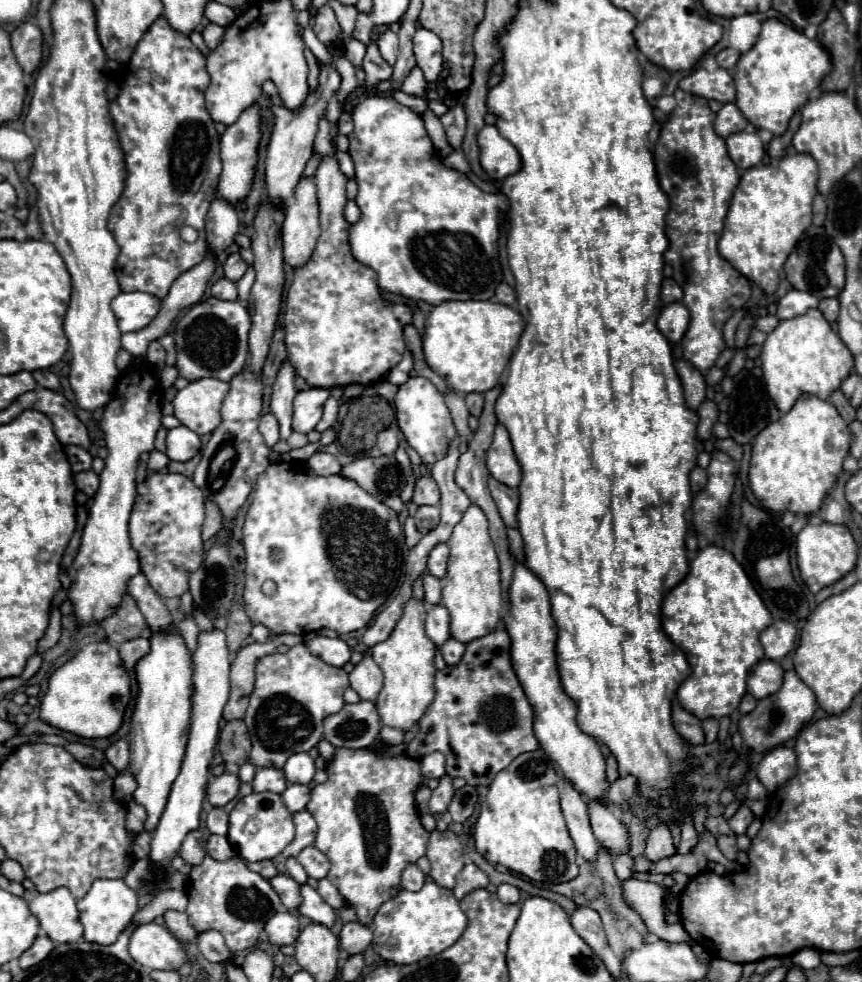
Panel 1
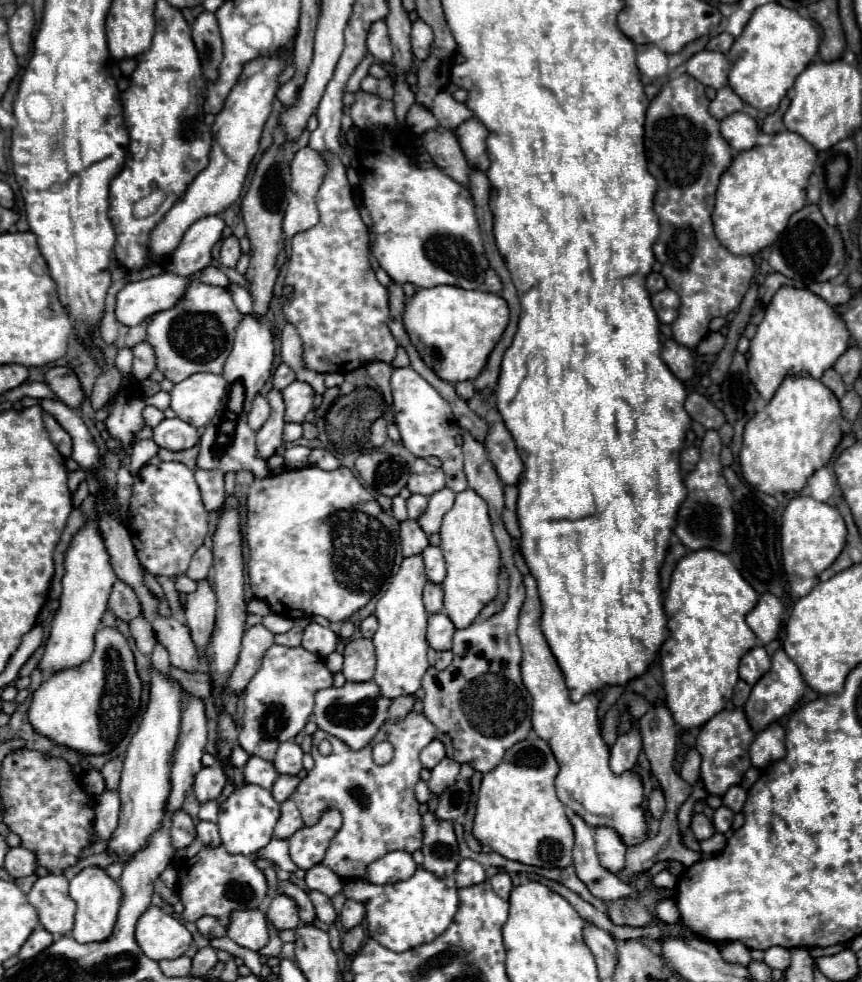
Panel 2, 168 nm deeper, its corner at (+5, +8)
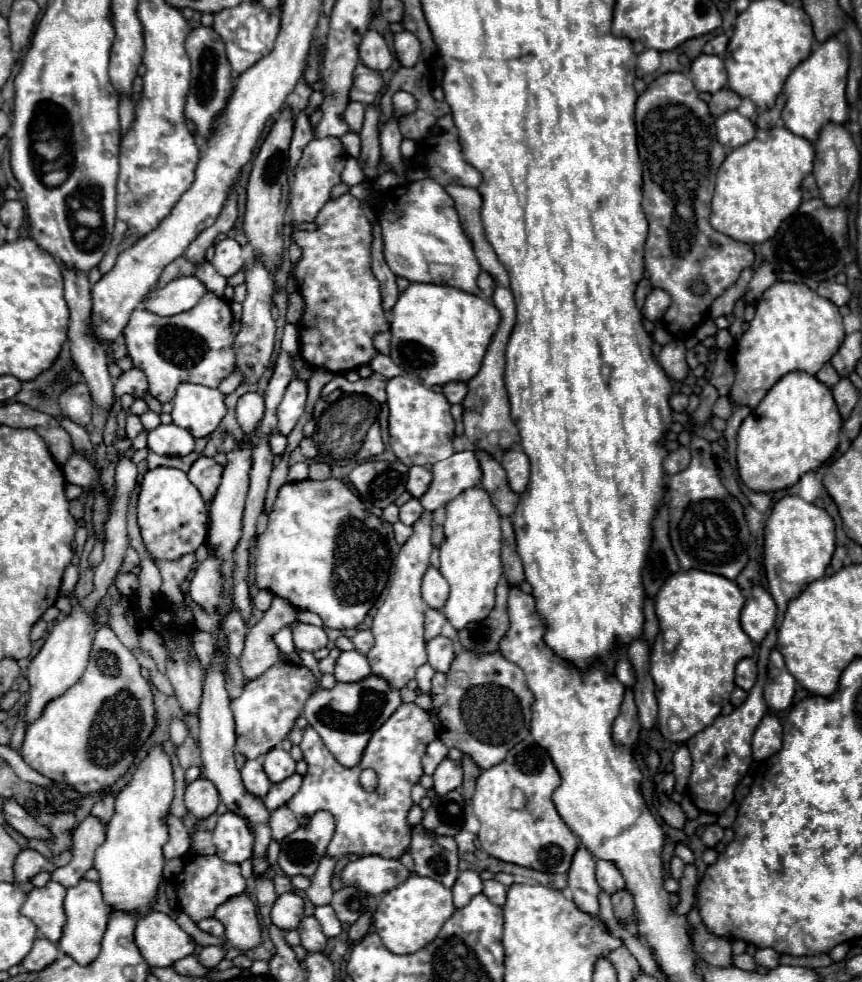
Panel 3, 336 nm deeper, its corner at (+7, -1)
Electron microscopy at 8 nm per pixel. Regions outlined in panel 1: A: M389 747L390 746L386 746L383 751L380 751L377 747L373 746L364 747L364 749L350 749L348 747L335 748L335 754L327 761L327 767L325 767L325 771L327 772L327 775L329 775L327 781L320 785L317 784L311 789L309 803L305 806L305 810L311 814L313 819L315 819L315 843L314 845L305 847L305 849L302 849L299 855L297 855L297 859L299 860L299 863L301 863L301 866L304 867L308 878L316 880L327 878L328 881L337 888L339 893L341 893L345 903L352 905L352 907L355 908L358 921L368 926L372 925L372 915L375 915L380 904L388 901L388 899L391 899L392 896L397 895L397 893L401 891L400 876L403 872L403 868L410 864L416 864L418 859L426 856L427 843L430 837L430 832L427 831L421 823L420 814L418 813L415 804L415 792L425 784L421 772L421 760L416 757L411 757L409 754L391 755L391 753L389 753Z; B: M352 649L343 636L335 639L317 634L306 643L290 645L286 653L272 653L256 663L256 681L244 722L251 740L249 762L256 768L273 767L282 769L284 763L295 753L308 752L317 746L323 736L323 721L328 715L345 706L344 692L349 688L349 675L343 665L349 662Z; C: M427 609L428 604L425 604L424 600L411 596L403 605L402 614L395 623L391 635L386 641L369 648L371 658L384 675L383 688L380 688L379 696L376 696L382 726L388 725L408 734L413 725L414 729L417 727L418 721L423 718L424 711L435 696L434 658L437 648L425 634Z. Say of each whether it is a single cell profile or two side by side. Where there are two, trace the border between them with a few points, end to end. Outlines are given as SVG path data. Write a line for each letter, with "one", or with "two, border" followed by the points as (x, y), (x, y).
A: two, border (313, 845), (330, 862), (326, 877)
B: two, border (305, 643), (306, 647), (313, 654), (328, 664), (341, 668)
C: one

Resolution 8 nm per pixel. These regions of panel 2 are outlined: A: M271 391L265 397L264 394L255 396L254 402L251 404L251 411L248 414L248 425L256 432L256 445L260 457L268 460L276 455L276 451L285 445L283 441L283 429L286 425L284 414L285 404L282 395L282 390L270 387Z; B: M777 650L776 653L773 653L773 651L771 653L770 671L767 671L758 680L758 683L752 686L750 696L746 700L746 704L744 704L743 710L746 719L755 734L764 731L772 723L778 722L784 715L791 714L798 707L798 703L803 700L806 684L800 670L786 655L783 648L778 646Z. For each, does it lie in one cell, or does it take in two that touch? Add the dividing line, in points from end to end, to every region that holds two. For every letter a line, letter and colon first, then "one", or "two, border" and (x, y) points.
A: two, border (265, 397), (269, 404), (270, 412), (257, 432)
B: one

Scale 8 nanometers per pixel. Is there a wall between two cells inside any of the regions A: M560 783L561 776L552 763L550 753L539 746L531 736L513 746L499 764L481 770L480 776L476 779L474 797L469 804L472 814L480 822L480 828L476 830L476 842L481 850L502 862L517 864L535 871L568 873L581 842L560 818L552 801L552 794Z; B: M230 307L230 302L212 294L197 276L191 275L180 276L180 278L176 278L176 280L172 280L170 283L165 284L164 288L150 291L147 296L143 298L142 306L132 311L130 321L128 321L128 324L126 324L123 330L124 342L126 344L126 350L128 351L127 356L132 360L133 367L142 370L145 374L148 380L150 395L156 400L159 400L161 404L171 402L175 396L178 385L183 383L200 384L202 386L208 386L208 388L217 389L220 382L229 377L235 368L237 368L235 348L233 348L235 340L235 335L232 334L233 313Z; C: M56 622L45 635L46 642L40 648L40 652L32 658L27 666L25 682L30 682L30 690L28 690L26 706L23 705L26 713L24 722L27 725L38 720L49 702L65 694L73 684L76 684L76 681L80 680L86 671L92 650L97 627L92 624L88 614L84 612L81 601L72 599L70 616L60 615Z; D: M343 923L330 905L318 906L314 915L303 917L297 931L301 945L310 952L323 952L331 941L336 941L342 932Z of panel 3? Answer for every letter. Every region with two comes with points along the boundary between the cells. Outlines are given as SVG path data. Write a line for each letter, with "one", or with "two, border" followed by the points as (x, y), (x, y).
A: one
B: two, border (209, 291), (191, 308), (172, 315), (158, 315), (141, 306)
C: one
D: two, border (314, 915), (321, 931), (330, 941)

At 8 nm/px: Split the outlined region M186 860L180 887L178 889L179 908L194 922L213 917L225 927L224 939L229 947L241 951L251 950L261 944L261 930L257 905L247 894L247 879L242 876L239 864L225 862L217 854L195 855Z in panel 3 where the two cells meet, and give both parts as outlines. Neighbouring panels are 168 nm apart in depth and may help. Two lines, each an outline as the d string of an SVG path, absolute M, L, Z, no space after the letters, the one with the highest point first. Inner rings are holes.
M217 854L195 855L192 860L186 860L182 876L180 876L180 887L178 889L179 908L186 912L194 922L213 917L216 908L220 904L236 896L246 893L247 879L242 876L239 864L225 862Z
M248 895L231 896L216 908L213 916L224 924L226 944L241 951L251 950L261 944L257 905Z

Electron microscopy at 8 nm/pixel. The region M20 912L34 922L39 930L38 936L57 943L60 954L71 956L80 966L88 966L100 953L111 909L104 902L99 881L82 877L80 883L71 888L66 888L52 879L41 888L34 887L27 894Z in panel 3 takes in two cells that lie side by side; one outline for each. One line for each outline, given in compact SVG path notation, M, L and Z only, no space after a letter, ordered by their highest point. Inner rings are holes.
M82 877L77 886L67 888L63 908L66 921L62 928L62 937L57 943L60 954L71 956L80 966L88 966L100 953L102 937L106 933L111 914L111 909L104 902L99 881L94 882Z
M50 879L45 886L41 886L41 888L34 887L27 894L22 909L20 909L21 914L30 918L34 925L36 925L36 929L39 930L38 936L44 937L52 943L58 943L58 940L62 937L62 928L66 921L66 914L64 914L63 908L66 892L66 887Z

